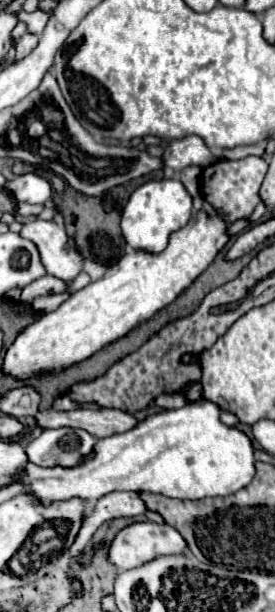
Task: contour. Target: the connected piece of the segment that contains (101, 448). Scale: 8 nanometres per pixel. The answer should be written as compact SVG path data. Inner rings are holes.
M201 401L181 409L159 411L127 433L99 439L95 457L79 467L45 469L27 463L21 481L29 485L29 493L49 505L71 497L93 503L111 491L149 491L175 499L221 497L249 485L253 475L255 459L249 437L235 427L223 425L215 403Z

